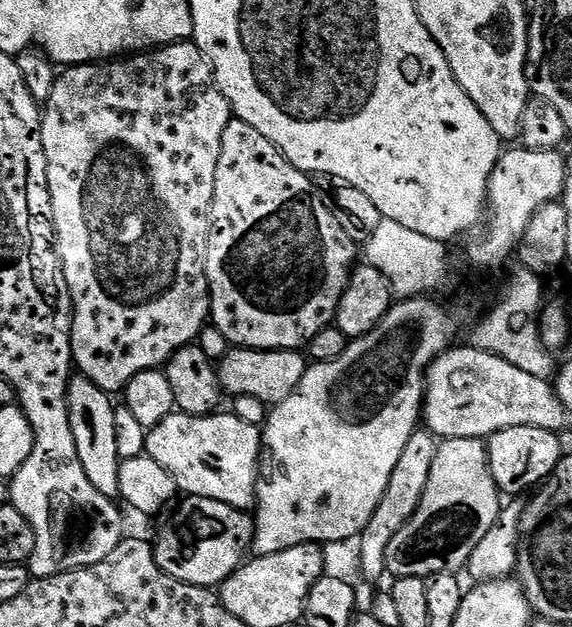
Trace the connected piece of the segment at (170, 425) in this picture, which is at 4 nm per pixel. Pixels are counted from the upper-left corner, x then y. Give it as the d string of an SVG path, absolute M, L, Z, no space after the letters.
M174 412L145 435L145 454L163 464L182 495L219 500L236 510L254 509L261 460L262 427L252 426L232 412L191 416Z

